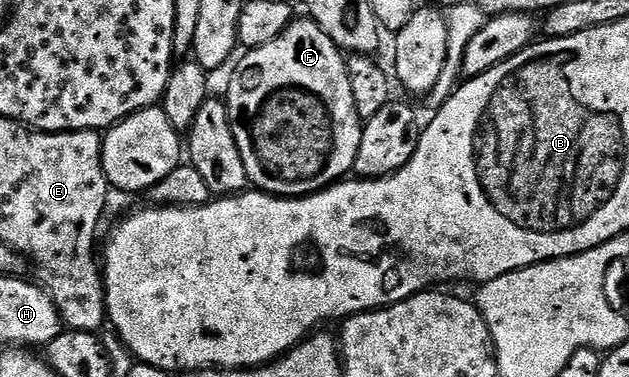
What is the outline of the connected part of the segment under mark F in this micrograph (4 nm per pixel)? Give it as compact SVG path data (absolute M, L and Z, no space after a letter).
M296 18L273 41L240 54L227 83L227 123L252 188L276 197L302 197L338 183L354 168L363 123L353 105L344 52L310 18Z

